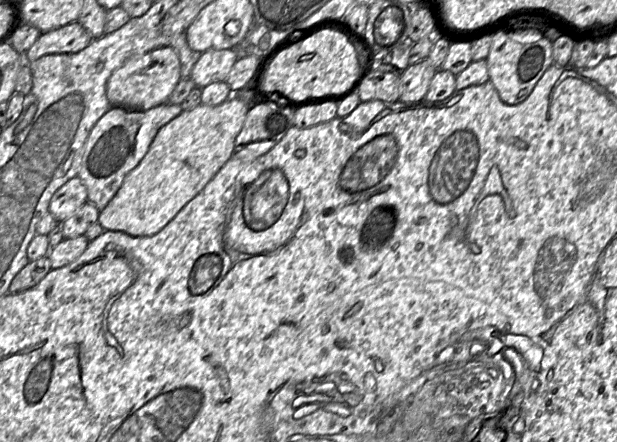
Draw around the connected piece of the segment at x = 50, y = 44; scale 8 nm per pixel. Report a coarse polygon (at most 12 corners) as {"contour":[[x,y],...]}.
{"contour":[[78,22],[41,33],[24,54],[27,63],[72,54],[93,41]]}

